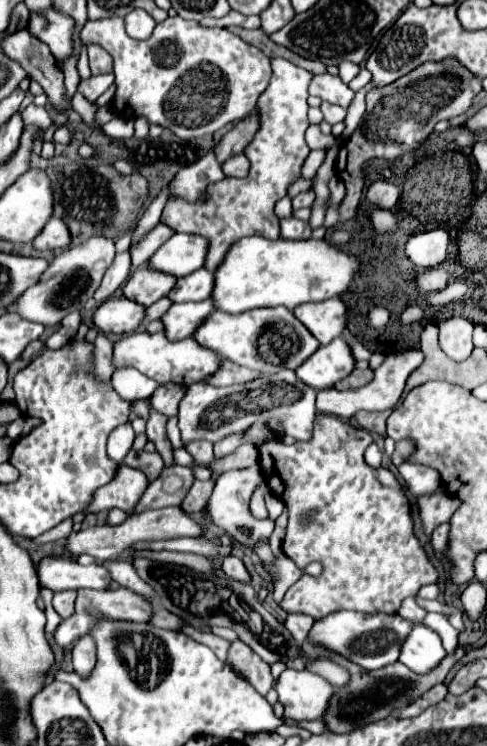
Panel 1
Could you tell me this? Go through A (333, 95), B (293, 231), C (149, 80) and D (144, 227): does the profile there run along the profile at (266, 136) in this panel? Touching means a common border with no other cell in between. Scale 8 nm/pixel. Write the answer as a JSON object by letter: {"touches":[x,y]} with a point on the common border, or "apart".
{"A":{"touches":[309,84]},"B":{"touches":[279,228]},"C":{"touches":[267,86]},"D":{"touches":[163,208]}}

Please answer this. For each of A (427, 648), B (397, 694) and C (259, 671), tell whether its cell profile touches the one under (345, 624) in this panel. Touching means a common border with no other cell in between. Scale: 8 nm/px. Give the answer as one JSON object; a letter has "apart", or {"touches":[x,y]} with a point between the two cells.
{"A":{"touches":[402,642]},"B":{"touches":[363,666]},"C":"apart"}

